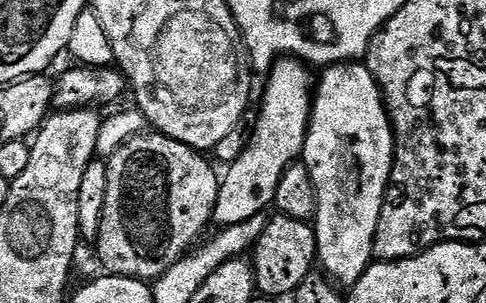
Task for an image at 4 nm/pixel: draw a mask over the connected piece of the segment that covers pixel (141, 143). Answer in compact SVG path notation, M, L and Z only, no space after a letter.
M145 131L131 137L107 158L106 207L100 224L100 235L94 245L109 274L137 277L140 281L154 283L183 257L189 256L190 250L197 244L195 241L203 235L204 228L213 224L220 194L221 178L218 173L216 177L212 170L213 162L208 162L204 157L207 156L203 152L178 143L164 133Z

